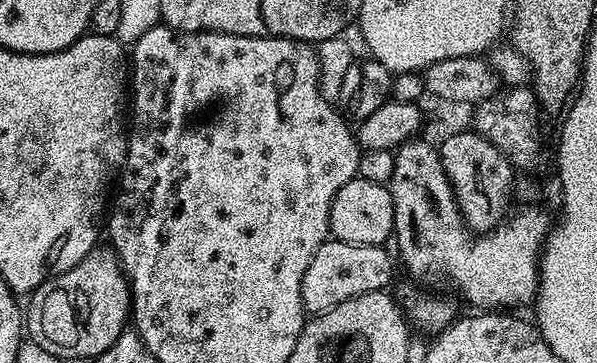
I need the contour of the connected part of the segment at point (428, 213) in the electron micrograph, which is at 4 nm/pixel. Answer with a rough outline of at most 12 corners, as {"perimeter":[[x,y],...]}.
{"perimeter":[[422,138],[387,185],[401,260],[477,310],[532,305],[541,208],[469,231]]}

